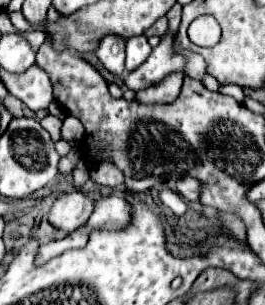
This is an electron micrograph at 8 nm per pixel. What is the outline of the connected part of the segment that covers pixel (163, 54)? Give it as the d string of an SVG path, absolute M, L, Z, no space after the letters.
M165 33L161 37L161 43L153 49L149 59L137 67L133 73L125 75L125 85L131 91L143 91L159 81L163 81L167 75L175 73L175 57L171 53L171 33Z

